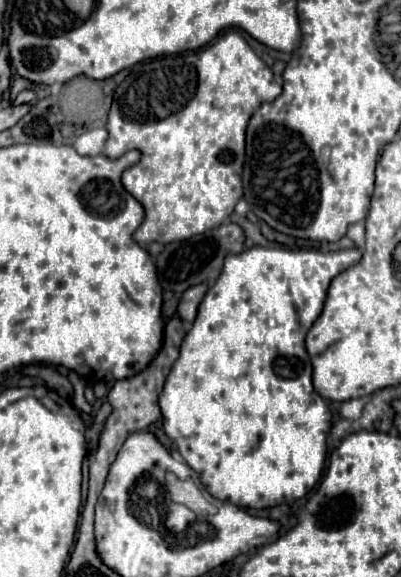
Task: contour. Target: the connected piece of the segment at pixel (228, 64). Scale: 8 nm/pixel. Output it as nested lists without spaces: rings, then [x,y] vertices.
[[[230,29],[223,33],[221,37],[217,37],[211,45],[199,49],[199,51],[187,51],[187,53],[177,53],[177,55],[165,55],[161,59],[151,59],[151,61],[141,61],[137,65],[133,65],[129,69],[129,75],[117,85],[115,89],[115,97],[113,97],[113,105],[109,111],[109,119],[107,119],[107,131],[109,131],[109,139],[105,143],[105,155],[109,159],[119,159],[121,155],[125,155],[131,149],[139,149],[141,151],[141,161],[133,167],[129,167],[123,173],[123,187],[143,205],[145,209],[145,221],[141,223],[141,227],[133,233],[133,239],[139,245],[147,245],[147,243],[173,243],[173,241],[185,241],[187,237],[193,235],[201,235],[213,227],[219,227],[235,209],[235,203],[243,197],[243,185],[241,185],[241,171],[243,171],[243,161],[245,161],[245,127],[249,117],[253,115],[253,111],[265,102],[274,101],[281,93],[278,87],[273,87],[273,72],[255,53],[253,49],[247,45],[247,41],[241,37],[241,33],[235,29]]]

